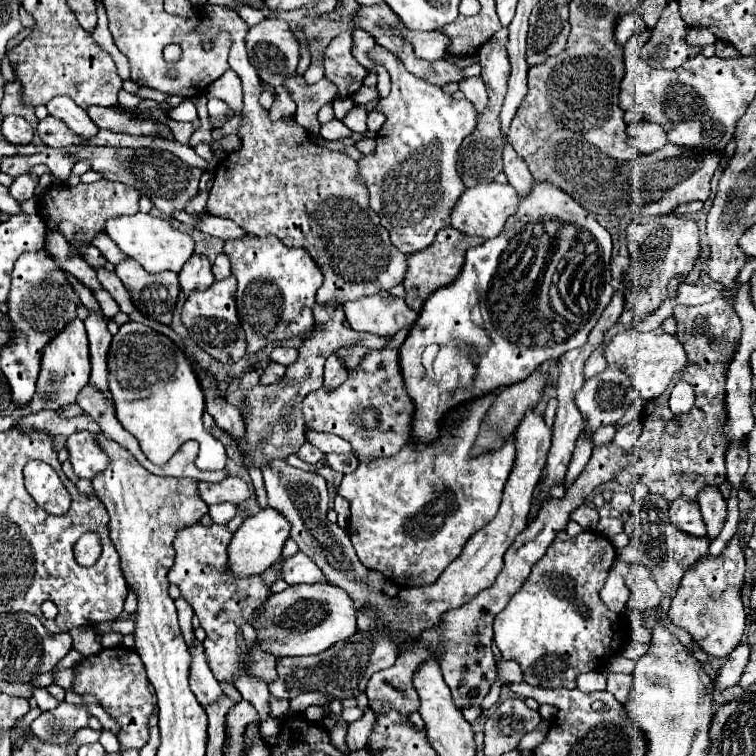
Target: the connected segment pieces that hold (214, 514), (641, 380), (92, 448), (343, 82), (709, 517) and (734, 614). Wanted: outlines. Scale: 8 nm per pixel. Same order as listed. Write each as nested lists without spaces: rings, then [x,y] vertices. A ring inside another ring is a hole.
[[[231,503],[211,505],[209,515],[211,515],[213,523],[229,523],[235,517],[235,505],[231,505]]]
[[[627,329],[627,331],[615,335],[605,349],[605,359],[607,359],[607,363],[625,365],[625,369],[629,371],[633,385],[639,391],[643,401],[657,399],[667,389],[673,375],[683,371],[689,365],[687,355],[685,355],[681,343],[677,341],[677,337],[665,333],[663,329],[655,329],[655,331],[647,331],[647,333],[641,333],[637,329]]]
[[[81,431],[69,435],[65,449],[69,451],[69,461],[77,477],[93,479],[93,475],[97,475],[97,471],[103,471],[109,463],[107,455],[101,451],[101,447],[97,447],[93,433]]]
[[[339,33],[327,47],[325,77],[339,87],[339,97],[349,97],[363,85],[369,71],[351,55],[353,39],[349,33]]]
[[[703,487],[701,495],[697,497],[697,503],[707,523],[707,537],[715,539],[721,533],[723,521],[727,517],[727,501],[721,495],[719,487]]]
[[[751,511],[741,515],[737,533],[725,545],[719,557],[709,553],[685,571],[679,587],[675,589],[675,597],[667,613],[677,627],[683,627],[685,631],[689,631],[689,635],[697,641],[697,645],[707,655],[713,655],[713,657],[727,657],[741,643],[741,637],[747,625],[747,613],[741,601],[741,587],[745,581],[745,555],[743,555],[745,543],[741,535],[745,531],[749,513]]]

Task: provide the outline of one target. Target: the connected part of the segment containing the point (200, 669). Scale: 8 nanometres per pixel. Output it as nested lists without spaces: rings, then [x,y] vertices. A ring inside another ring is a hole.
[[[195,643],[191,649],[193,649],[193,667],[191,667],[189,683],[191,683],[193,693],[195,693],[197,701],[201,703],[201,707],[207,709],[211,703],[217,703],[219,697],[223,697],[223,691],[221,691],[219,681],[213,677],[211,669],[209,669],[203,645]]]

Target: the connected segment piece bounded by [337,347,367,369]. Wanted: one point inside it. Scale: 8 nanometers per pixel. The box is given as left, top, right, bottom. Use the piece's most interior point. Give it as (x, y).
(352, 355)

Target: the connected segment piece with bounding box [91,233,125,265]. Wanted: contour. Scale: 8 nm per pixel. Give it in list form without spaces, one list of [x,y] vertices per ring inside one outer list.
[[[97,233],[95,239],[91,241],[91,245],[95,245],[95,247],[103,253],[103,257],[105,257],[109,263],[113,263],[113,265],[117,265],[121,259],[125,259],[125,255],[121,253],[121,249],[119,249],[105,233]]]

